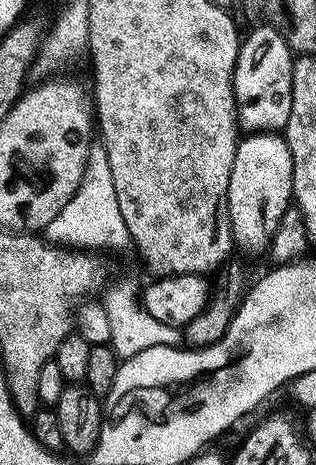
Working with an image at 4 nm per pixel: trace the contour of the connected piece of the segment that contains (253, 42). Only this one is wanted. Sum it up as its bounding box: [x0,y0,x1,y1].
[231,25,293,133]

